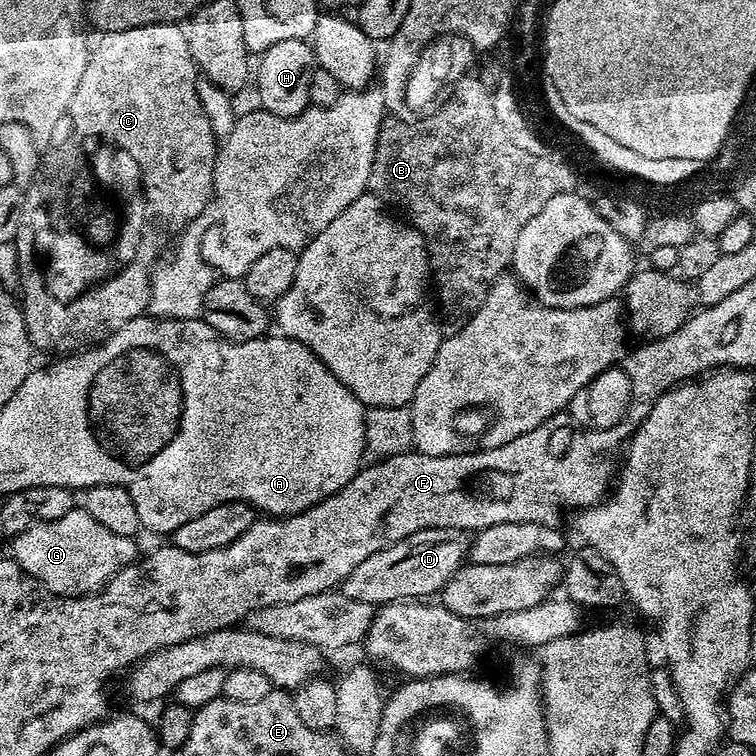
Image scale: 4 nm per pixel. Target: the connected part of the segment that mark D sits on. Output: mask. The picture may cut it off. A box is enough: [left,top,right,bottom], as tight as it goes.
[338,528,472,606]

